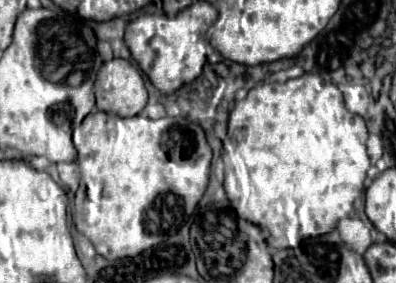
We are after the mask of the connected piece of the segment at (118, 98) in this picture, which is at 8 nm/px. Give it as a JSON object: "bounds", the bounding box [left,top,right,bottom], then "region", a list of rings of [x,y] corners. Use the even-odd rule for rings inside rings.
{"bounds":[82,21,148,117],"region":[[[82,21],[86,21],[88,27],[92,29],[94,37],[96,37],[96,51],[98,51],[98,55],[103,61],[106,61],[106,63],[100,67],[98,77],[96,77],[96,81],[94,81],[97,109],[104,111],[104,113],[116,113],[118,117],[134,117],[134,115],[138,115],[138,113],[144,109],[146,99],[148,99],[148,93],[146,93],[146,87],[144,87],[144,81],[142,81],[140,71],[138,71],[136,67],[132,67],[132,63],[126,61],[126,59],[113,59],[118,57],[114,57],[114,49],[112,49],[112,45],[110,45],[110,41],[104,41],[104,39],[100,39],[100,37],[96,35],[96,31],[94,31],[92,25],[94,25],[94,23],[110,23],[110,21]],[[102,69],[104,69],[104,71],[102,71]]]}

